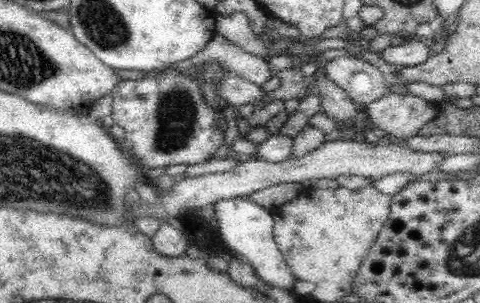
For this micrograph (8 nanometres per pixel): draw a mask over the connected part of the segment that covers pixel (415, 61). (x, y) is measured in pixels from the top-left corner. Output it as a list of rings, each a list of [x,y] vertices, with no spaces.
[[[405,41],[397,47],[388,47],[382,53],[382,60],[388,66],[409,67],[424,63],[432,54],[427,41]]]

